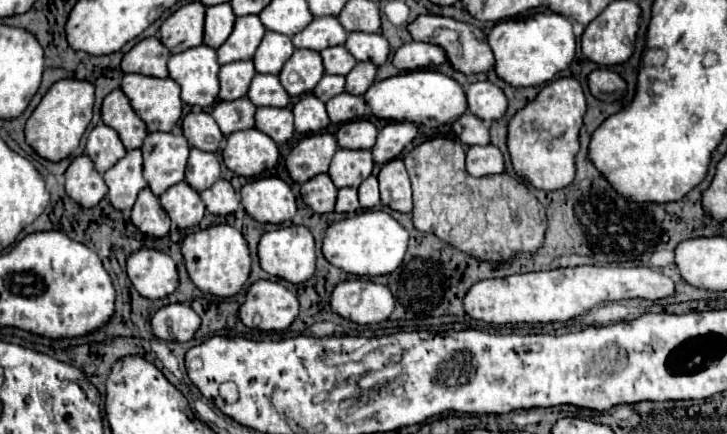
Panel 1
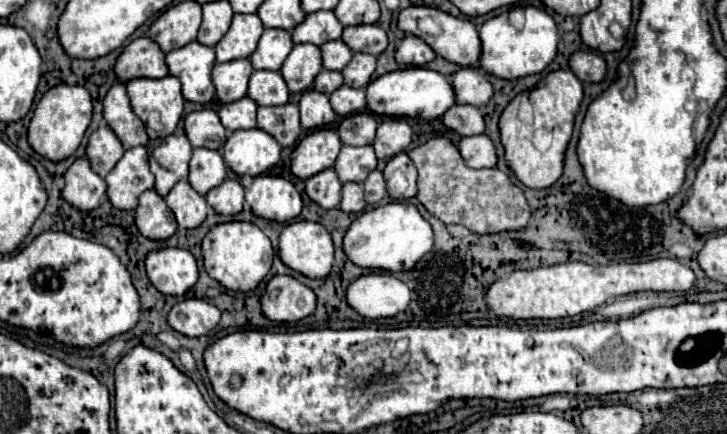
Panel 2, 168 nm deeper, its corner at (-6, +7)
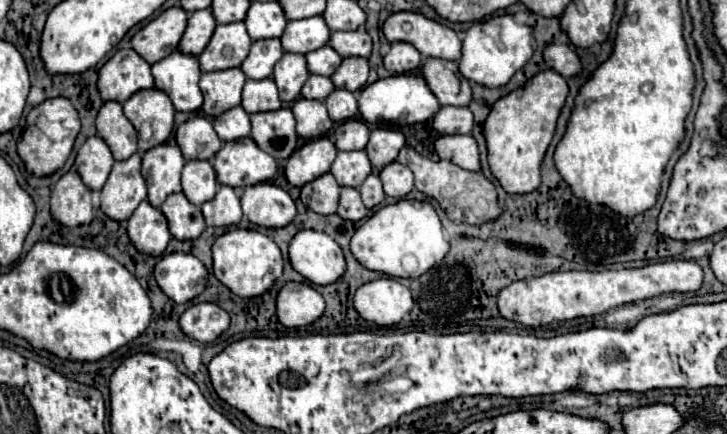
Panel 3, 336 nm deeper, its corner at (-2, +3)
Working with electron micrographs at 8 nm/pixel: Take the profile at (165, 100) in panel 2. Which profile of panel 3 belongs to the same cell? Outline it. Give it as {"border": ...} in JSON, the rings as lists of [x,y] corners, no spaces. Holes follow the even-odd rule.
{"border":[[[141,90],[137,94],[133,94],[125,104],[123,104],[125,116],[129,118],[129,122],[135,126],[138,132],[143,122],[149,122],[153,128],[153,134],[149,140],[142,140],[138,137],[138,149],[145,152],[153,146],[163,144],[171,130],[173,130],[173,116],[175,116],[175,108],[169,100],[169,96],[161,90]]]}

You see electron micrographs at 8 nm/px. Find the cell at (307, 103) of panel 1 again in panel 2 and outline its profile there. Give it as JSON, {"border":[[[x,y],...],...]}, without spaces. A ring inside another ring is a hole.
{"border":[[[317,90],[303,92],[299,100],[299,110],[301,110],[301,126],[307,130],[327,126],[335,120],[335,112],[329,104],[329,96]]]}

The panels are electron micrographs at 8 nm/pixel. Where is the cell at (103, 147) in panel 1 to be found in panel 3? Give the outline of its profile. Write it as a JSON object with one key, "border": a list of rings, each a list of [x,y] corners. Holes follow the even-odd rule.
{"border":[[[87,138],[75,158],[75,170],[89,190],[101,190],[113,168],[113,156],[107,144],[99,138]]]}

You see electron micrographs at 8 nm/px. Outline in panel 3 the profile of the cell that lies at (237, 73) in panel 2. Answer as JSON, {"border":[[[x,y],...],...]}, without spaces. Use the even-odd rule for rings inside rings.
{"border":[[[229,68],[219,72],[207,72],[199,80],[203,92],[203,112],[211,118],[227,112],[241,104],[241,88],[245,84],[245,74],[241,68]]]}

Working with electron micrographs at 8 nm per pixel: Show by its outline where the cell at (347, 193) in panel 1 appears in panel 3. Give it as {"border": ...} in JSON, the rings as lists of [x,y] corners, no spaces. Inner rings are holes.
{"border":[[[341,188],[341,200],[339,200],[337,214],[343,220],[351,220],[351,222],[359,222],[369,214],[369,210],[361,202],[357,188]]]}

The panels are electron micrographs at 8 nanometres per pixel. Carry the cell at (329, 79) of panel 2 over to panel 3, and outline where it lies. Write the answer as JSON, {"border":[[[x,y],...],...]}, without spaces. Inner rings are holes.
{"border":[[[311,74],[301,88],[301,96],[303,98],[313,98],[313,100],[325,100],[333,90],[335,90],[335,86],[331,84],[331,78]]]}

